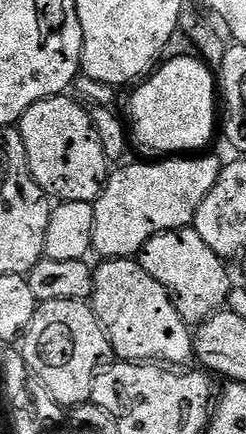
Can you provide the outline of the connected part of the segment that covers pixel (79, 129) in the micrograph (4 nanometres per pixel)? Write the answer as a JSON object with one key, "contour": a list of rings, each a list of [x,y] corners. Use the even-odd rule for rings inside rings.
{"contour":[[[68,95],[52,96],[46,100],[35,102],[19,121],[19,131],[23,138],[23,146],[27,150],[27,162],[31,174],[45,195],[54,201],[70,200],[71,202],[87,202],[92,204],[97,195],[105,189],[105,182],[111,172],[111,161],[103,154],[103,142],[99,142],[99,134],[93,125],[90,109],[68,100]]]}

